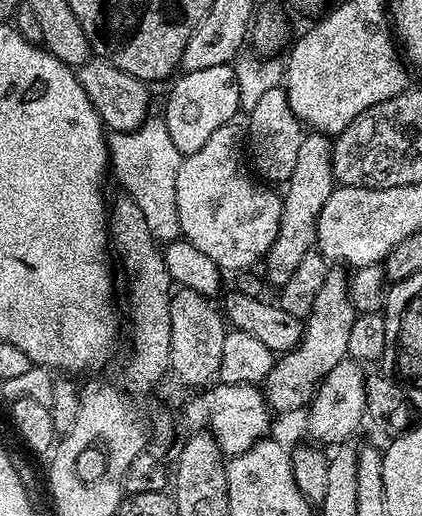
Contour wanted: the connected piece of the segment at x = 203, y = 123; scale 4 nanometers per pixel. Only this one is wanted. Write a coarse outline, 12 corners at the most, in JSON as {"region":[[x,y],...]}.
{"region":[[230,64],[182,72],[164,119],[176,150],[200,150],[240,112]]}

